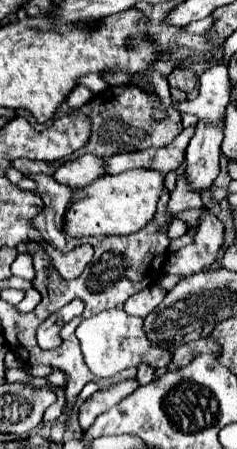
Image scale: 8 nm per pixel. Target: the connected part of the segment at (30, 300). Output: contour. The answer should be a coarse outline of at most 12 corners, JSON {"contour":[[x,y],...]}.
{"contour":[[25,291],[25,299],[17,303],[23,313],[33,311],[41,301],[39,291]]}

